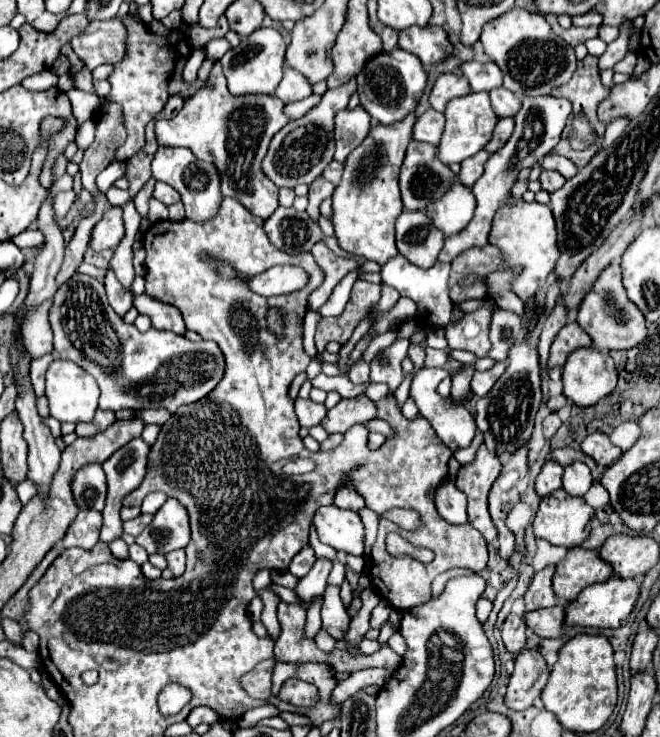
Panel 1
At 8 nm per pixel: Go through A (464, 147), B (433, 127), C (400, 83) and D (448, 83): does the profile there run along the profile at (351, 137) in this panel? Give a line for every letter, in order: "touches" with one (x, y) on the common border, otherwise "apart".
A: apart
B: apart
C: touches (367, 113)
D: apart

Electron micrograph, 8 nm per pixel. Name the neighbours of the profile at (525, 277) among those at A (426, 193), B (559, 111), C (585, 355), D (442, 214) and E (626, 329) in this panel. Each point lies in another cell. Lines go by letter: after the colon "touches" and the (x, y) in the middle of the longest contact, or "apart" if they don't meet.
A: apart
B: touches (493, 217)
C: apart
D: apart
E: apart

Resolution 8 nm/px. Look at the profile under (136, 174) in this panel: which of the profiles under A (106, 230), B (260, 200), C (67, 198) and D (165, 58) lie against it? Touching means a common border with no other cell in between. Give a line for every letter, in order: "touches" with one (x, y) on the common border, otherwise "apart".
A: apart
B: touches (154, 134)
C: apart
D: touches (145, 140)

